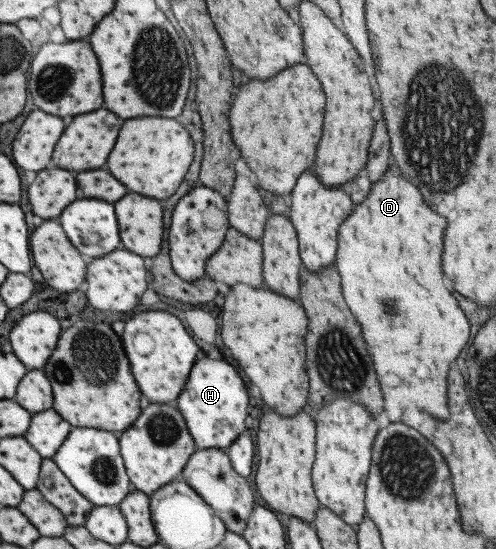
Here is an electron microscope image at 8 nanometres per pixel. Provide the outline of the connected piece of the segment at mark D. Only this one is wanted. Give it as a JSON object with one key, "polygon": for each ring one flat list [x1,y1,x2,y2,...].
{"polygon":[[389,165,387,167,387,171,385,173,381,174,381,179,377,179,375,183,371,183,371,187,369,187,369,193,367,193,367,197,363,197,363,201,361,203,357,203,357,205,353,204,353,209,351,209,351,213,349,213,349,217,345,217,341,223,339,223,339,227,337,227,337,250,335,251,335,266,336,271,339,276,340,280,340,289,342,292,342,298,344,299,344,302,346,303,346,306,348,309,353,313,353,317,355,317,355,320,361,324,361,335,363,336,363,340,365,340,365,344,367,344,367,352,369,352,369,356,371,356,371,360,373,360,373,366,375,366,375,374,377,374,377,378,379,378,379,384,383,386,381,390,383,390,383,398,387,398,387,408,384,408,383,410,386,411,387,418,390,419,390,422,399,422,399,417,401,417,401,414,399,414,399,406,417,406,419,410,423,410,423,412,427,412,427,414,430,414,431,416,437,416,439,420,443,420,447,418,447,404,445,404,445,372,447,372,447,366,453,362,453,358,459,354,459,350,463,348,463,344,465,344,465,340,467,340,467,336,469,336,469,326,467,326,467,318,463,318,463,312,461,312,461,308,455,304,457,300,449,294,449,290,443,286,443,274,441,274,441,264,439,264,439,256,441,256,441,236,443,236,443,230,445,230,445,222,443,222,443,216,439,216,437,212,433,212,423,200,421,200,421,194,419,194,419,190,413,186,413,184,409,184,403,176,399,176,399,170,395,168,395,166]]}

